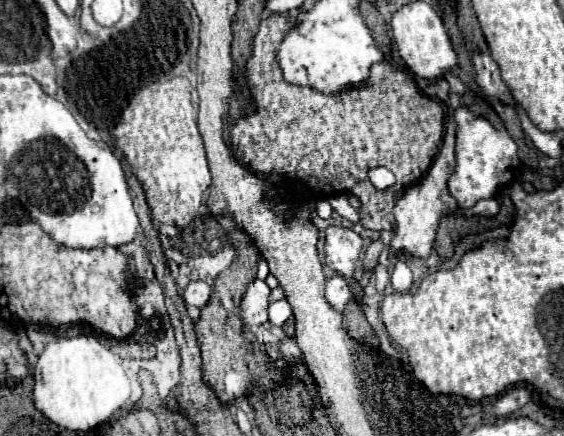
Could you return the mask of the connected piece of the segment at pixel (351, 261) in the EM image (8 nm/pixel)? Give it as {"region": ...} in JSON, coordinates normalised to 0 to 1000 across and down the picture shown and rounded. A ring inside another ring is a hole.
{"region":[[[583,516],[576,525],[576,599],[601,631],[622,635],[644,571],[644,548],[637,534],[615,521]]]}

